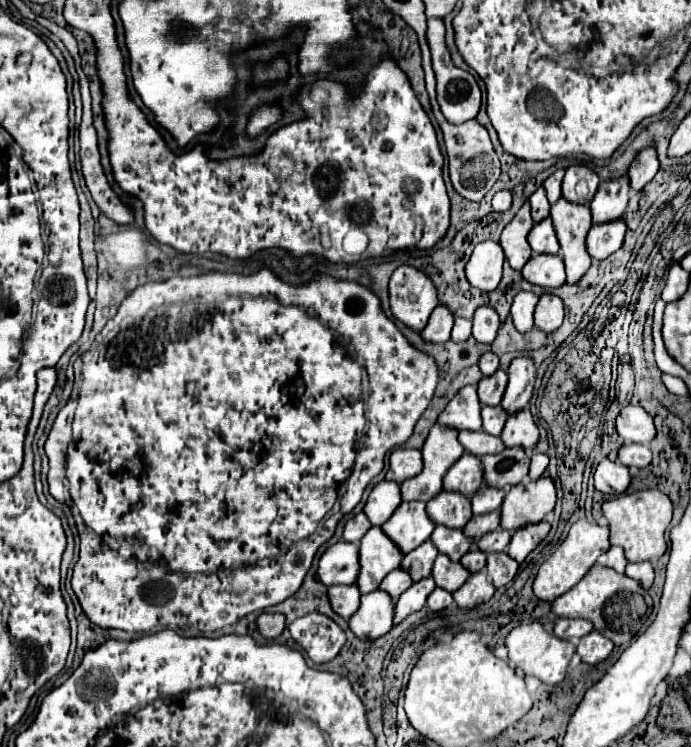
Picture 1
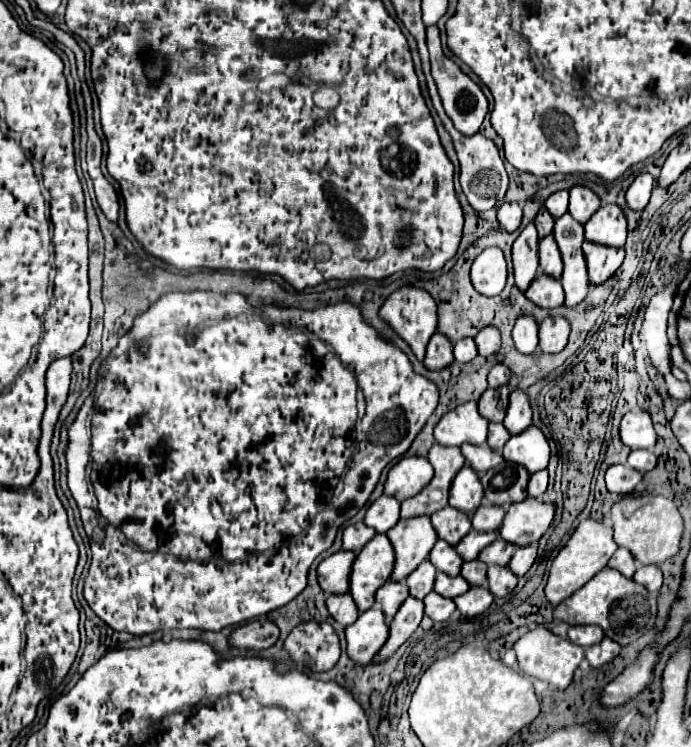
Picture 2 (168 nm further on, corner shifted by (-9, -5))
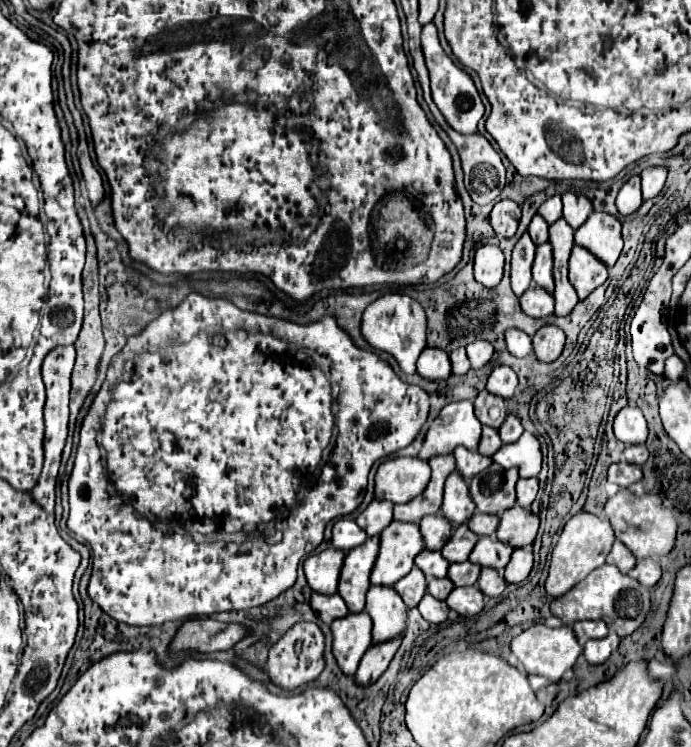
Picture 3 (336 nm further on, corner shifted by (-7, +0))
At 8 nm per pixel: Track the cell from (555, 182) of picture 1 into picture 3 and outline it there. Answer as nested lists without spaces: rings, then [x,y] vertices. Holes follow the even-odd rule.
[[[554,195],[548,201],[544,201],[542,207],[538,209],[538,215],[542,219],[546,219],[548,225],[552,225],[554,221],[558,221],[562,217],[562,201],[560,201],[560,195]]]

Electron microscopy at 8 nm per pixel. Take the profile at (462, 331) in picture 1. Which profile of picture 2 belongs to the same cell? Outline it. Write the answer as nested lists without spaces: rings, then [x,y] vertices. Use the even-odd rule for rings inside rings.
[[[462,338],[460,342],[454,344],[454,358],[456,362],[470,362],[472,358],[478,356],[478,350],[476,350],[476,342],[474,338]]]

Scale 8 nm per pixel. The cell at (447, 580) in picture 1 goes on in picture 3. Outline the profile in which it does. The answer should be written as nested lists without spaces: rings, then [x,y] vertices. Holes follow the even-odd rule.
[[[448,577],[444,579],[430,579],[428,581],[428,593],[440,601],[444,601],[448,597],[448,593],[454,589],[452,581],[448,581]]]

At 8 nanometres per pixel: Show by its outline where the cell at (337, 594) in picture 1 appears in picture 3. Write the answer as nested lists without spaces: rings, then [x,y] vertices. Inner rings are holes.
[[[312,593],[310,595],[310,607],[312,611],[326,623],[330,625],[334,619],[344,617],[348,613],[348,607],[344,603],[344,599],[336,593],[336,595],[322,595],[322,593]]]

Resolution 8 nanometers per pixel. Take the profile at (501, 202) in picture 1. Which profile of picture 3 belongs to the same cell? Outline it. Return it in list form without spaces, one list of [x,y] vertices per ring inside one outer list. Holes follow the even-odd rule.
[[[500,199],[490,211],[490,225],[498,237],[512,237],[518,229],[520,207],[510,199]]]

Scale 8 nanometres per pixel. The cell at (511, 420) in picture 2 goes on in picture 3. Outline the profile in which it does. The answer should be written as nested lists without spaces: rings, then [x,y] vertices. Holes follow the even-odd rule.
[[[508,415],[506,421],[502,423],[502,427],[498,429],[498,433],[500,433],[502,443],[514,443],[514,441],[520,439],[520,435],[524,433],[524,429],[522,429],[522,423],[520,423],[518,417]]]

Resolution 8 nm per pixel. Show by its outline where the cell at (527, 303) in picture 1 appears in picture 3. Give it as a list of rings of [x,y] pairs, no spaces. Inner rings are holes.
[[[508,329],[504,333],[506,339],[506,351],[514,357],[526,357],[532,353],[532,339],[522,333],[520,329]]]

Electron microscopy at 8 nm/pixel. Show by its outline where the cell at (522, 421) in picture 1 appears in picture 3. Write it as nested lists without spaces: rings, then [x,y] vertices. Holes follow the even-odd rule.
[[[524,433],[520,437],[520,441],[510,443],[510,445],[502,445],[492,455],[492,461],[504,469],[518,467],[518,475],[522,479],[538,477],[540,467],[542,467],[542,451],[540,451],[538,437],[534,437],[532,433]]]

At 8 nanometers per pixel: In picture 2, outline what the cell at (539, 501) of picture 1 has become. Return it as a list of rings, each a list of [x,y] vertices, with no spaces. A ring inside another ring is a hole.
[[[524,498],[524,502],[514,502],[504,516],[500,536],[516,546],[528,546],[530,542],[536,542],[544,536],[544,532],[550,528],[550,524],[554,520],[554,514],[556,514],[556,506],[552,502],[548,504],[548,502],[542,502],[536,498]]]

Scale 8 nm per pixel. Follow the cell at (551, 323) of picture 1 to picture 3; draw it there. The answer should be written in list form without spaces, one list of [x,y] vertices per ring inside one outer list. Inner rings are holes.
[[[546,325],[542,327],[534,337],[532,337],[532,345],[534,345],[534,353],[540,361],[544,363],[552,363],[560,357],[562,349],[564,349],[564,331],[554,327],[554,325]]]

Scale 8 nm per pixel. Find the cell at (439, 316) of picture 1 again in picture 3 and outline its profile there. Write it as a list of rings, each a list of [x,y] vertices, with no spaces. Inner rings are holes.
[[[426,347],[418,357],[416,373],[428,381],[440,381],[452,375],[452,365],[442,349]]]

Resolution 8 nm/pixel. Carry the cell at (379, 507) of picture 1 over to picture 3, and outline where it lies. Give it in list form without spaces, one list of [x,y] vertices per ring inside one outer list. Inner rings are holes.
[[[372,501],[358,517],[356,523],[366,531],[368,537],[380,535],[392,523],[392,503],[390,501]]]

